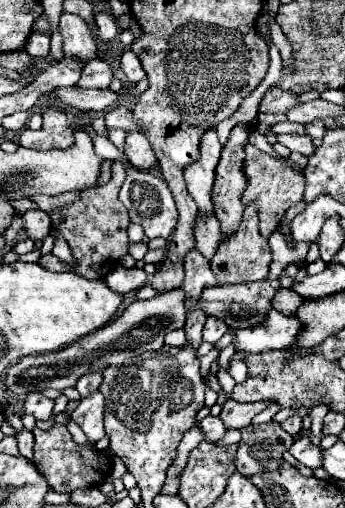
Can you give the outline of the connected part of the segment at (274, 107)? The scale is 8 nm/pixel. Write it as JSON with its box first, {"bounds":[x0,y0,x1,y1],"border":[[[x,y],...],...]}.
{"bounds":[258,87,298,113],"border":[[[272,87],[264,93],[258,113],[286,113],[290,105],[298,105],[298,95]]]}

